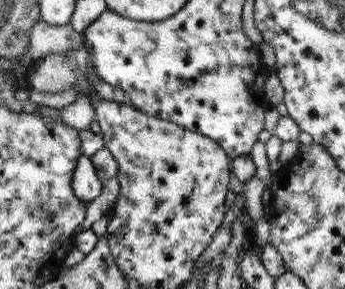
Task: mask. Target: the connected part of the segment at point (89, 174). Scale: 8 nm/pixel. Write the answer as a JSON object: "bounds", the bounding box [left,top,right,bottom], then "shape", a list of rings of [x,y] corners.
{"bounds":[73,155,103,202],"shape":[[[80,155],[76,163],[76,171],[73,176],[73,188],[75,196],[83,202],[92,202],[102,193],[103,182],[96,173],[94,162],[88,155]]]}

